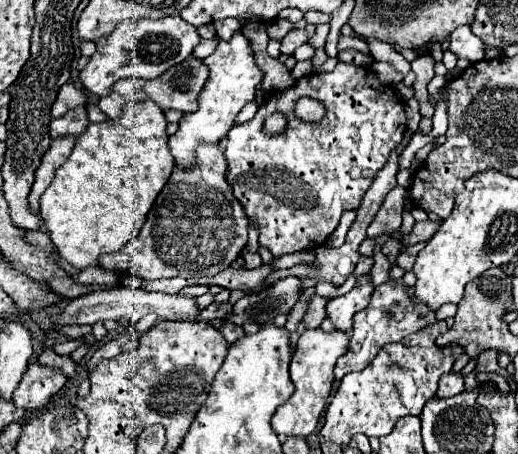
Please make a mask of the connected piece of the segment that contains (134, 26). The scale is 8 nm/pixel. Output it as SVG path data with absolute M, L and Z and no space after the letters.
M165 16L159 20L127 20L117 24L109 36L97 40L97 50L89 58L89 64L81 70L79 78L89 92L105 96L121 78L153 80L161 76L171 66L181 64L197 44L197 28L187 24L181 16Z

